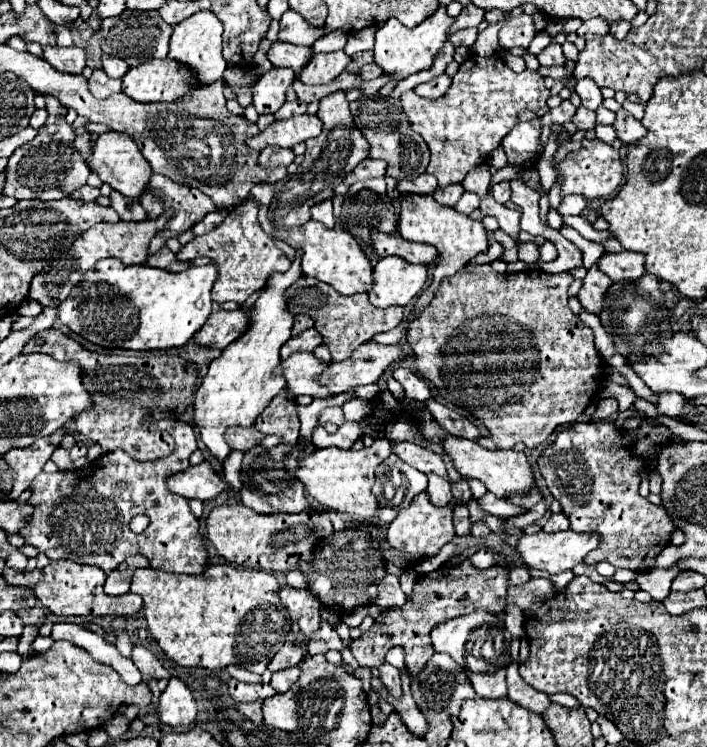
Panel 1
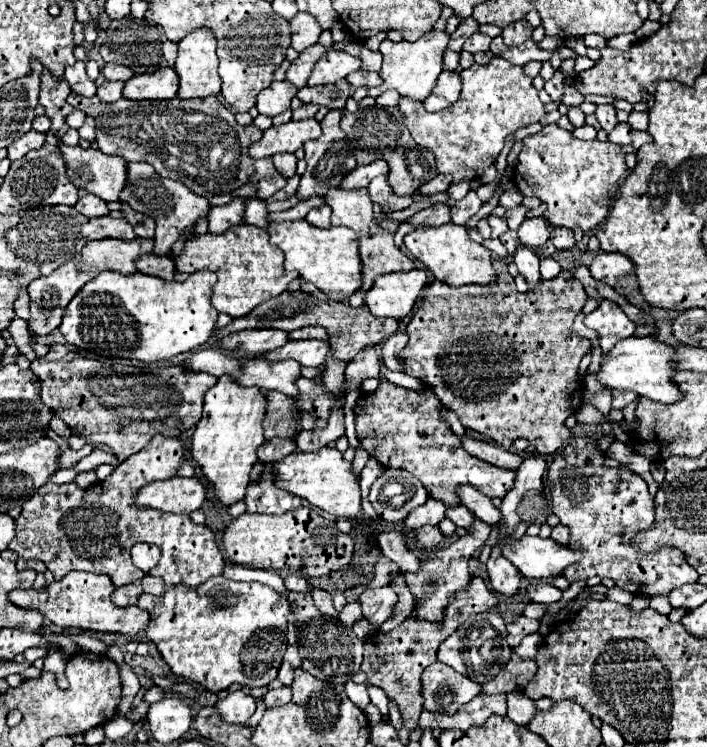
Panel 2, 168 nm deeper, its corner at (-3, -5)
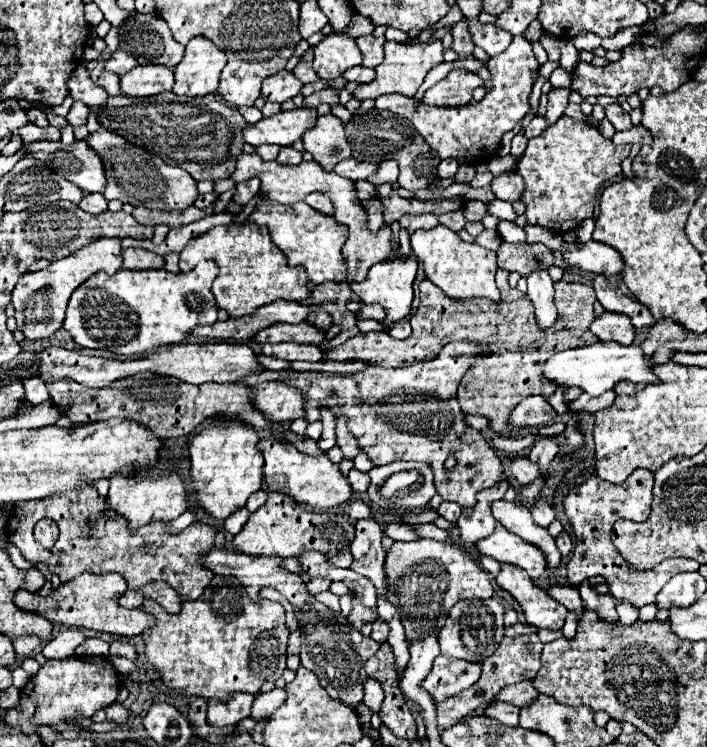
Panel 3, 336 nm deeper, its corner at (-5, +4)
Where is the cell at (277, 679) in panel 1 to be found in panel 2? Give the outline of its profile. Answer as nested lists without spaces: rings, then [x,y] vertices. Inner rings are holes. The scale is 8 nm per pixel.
[[[283,686],[283,688],[279,688],[279,690],[269,690],[269,692],[265,694],[265,704],[267,704],[269,708],[287,704],[289,700],[291,700],[291,688],[289,688],[289,686]]]

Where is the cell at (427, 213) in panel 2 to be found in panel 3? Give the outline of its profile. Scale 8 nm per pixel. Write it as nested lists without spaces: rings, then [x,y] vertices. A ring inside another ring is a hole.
[[[427,213],[427,215],[403,215],[403,217],[399,219],[399,225],[401,225],[409,235],[413,235],[417,229],[431,229],[431,227],[435,227],[437,223],[439,223],[437,217],[431,215],[431,213]]]

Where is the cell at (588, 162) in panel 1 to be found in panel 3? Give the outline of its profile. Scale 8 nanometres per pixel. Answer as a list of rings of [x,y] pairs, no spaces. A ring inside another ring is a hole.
[[[563,115],[553,127],[545,129],[539,137],[531,139],[525,155],[517,163],[517,173],[525,179],[527,187],[521,195],[525,203],[525,217],[529,225],[541,225],[557,233],[575,231],[581,221],[595,215],[595,207],[601,191],[621,177],[621,161],[629,157],[631,145],[613,145],[611,139],[605,139],[597,127],[591,127],[587,121],[573,121]]]

